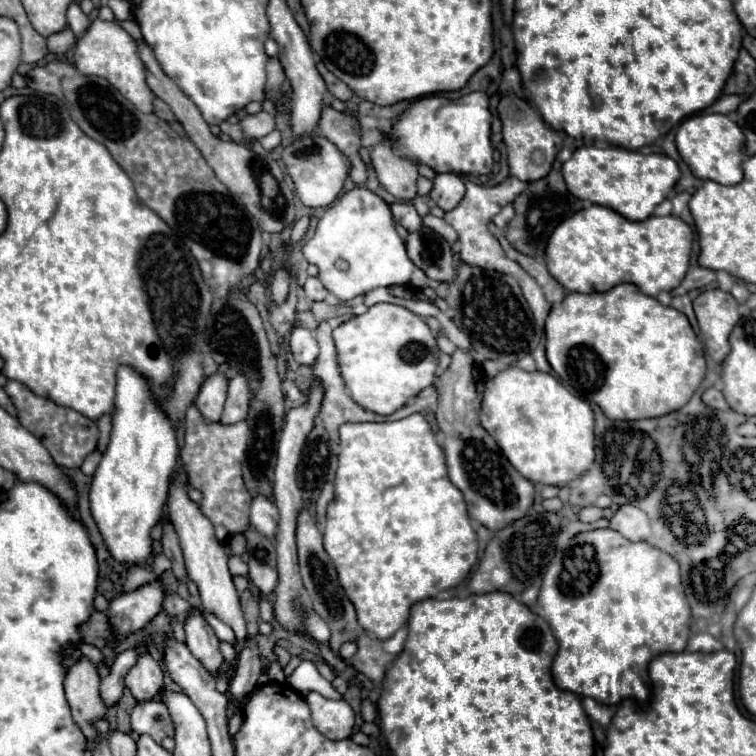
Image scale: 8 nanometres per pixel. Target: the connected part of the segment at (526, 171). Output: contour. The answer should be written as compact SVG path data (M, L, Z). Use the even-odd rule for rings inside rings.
M504 95L498 105L498 113L502 119L502 135L508 149L508 165L510 173L520 181L538 181L546 177L552 169L552 163L562 149L562 137L550 125L546 125L536 111L516 95Z

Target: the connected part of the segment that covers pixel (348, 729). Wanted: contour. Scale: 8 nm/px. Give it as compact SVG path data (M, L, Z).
M320 693L306 695L316 729L332 741L348 739L354 727L354 711L344 699L328 699Z

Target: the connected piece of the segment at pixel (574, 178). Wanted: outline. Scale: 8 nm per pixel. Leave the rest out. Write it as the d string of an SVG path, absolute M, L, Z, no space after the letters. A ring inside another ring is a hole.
M580 147L562 165L562 175L574 197L614 209L630 221L644 221L674 189L680 179L680 169L668 155L640 155L622 147Z

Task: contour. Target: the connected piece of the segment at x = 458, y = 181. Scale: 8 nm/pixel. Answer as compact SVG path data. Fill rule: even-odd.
M440 173L436 175L436 179L432 181L432 191L430 191L430 199L444 211L452 211L464 197L466 187L460 175L454 173Z

